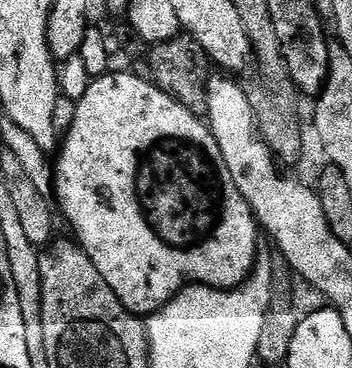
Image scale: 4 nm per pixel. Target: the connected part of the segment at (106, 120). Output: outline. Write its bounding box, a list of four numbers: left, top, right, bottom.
[54,73,258,317]

